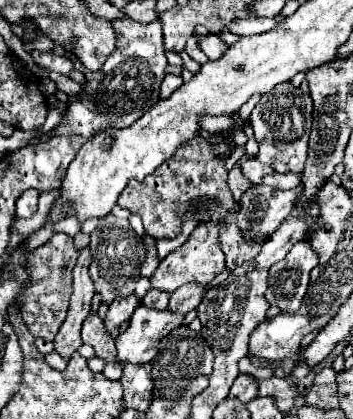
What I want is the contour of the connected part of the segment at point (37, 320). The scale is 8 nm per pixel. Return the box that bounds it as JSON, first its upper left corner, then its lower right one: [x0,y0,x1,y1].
[20,233,78,341]

